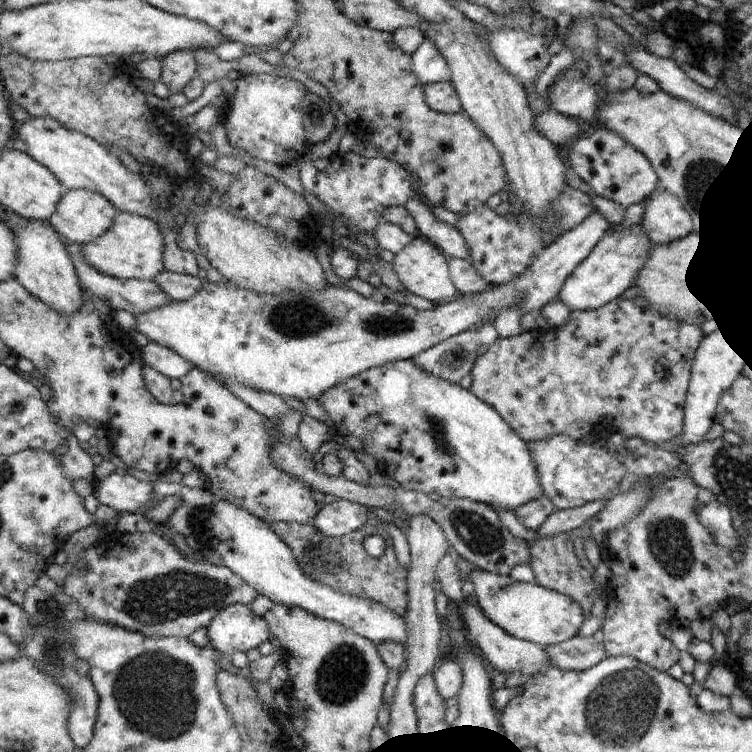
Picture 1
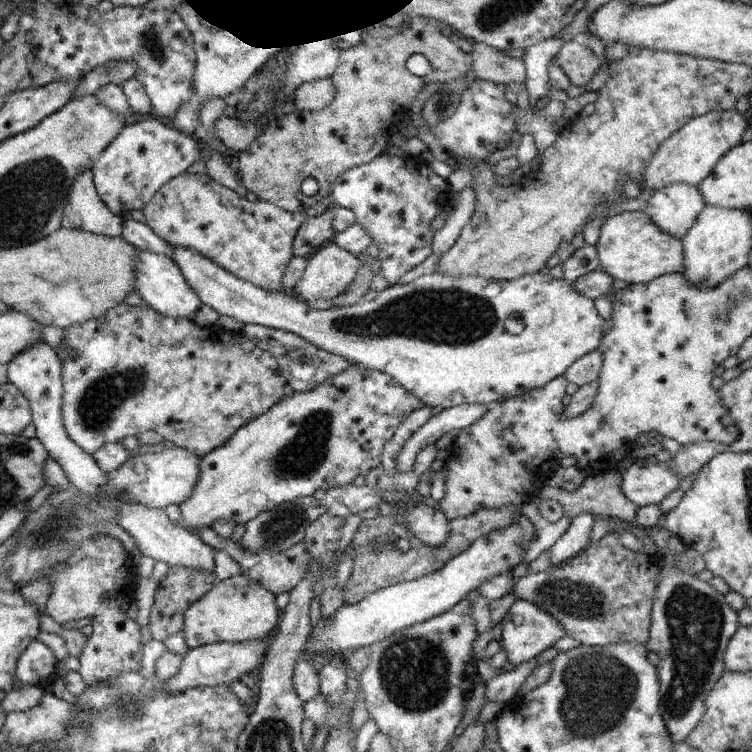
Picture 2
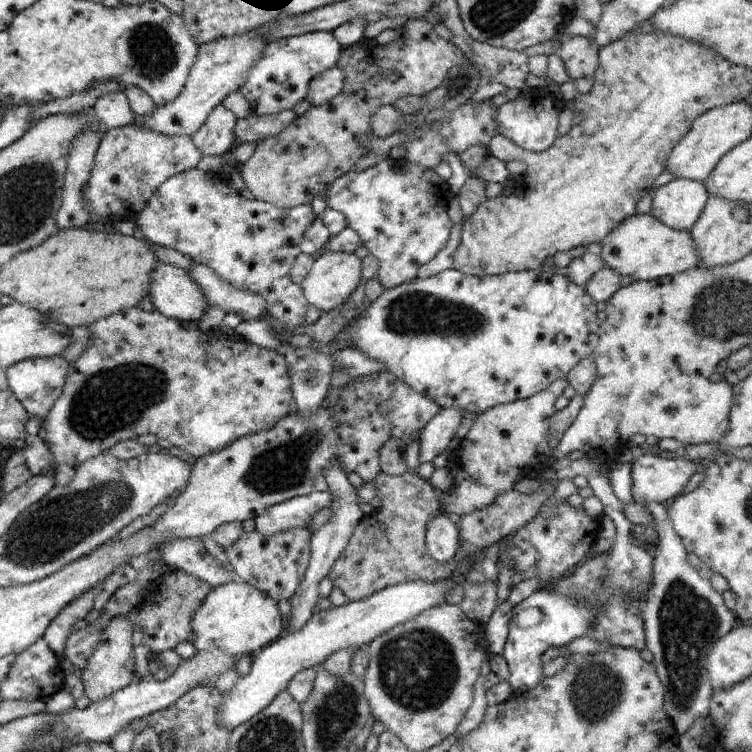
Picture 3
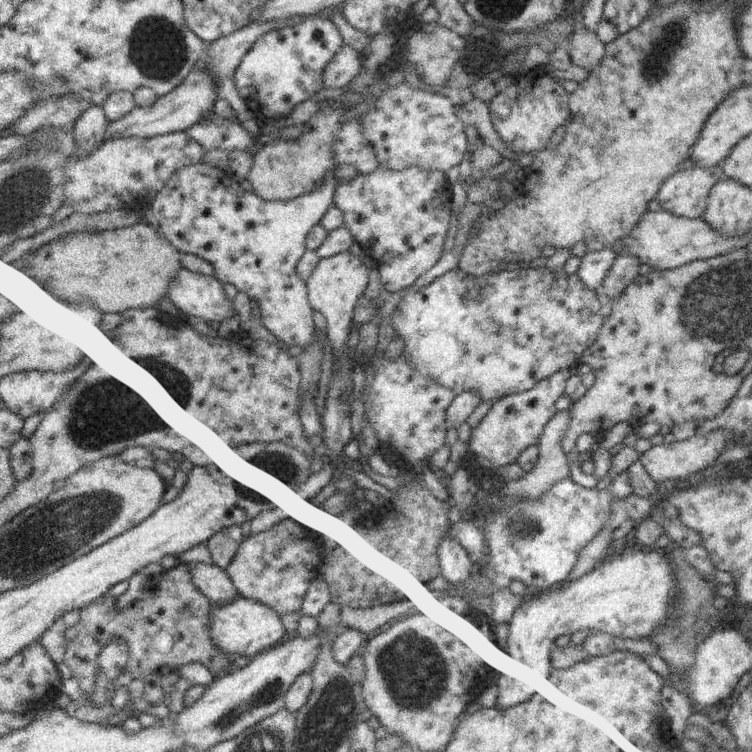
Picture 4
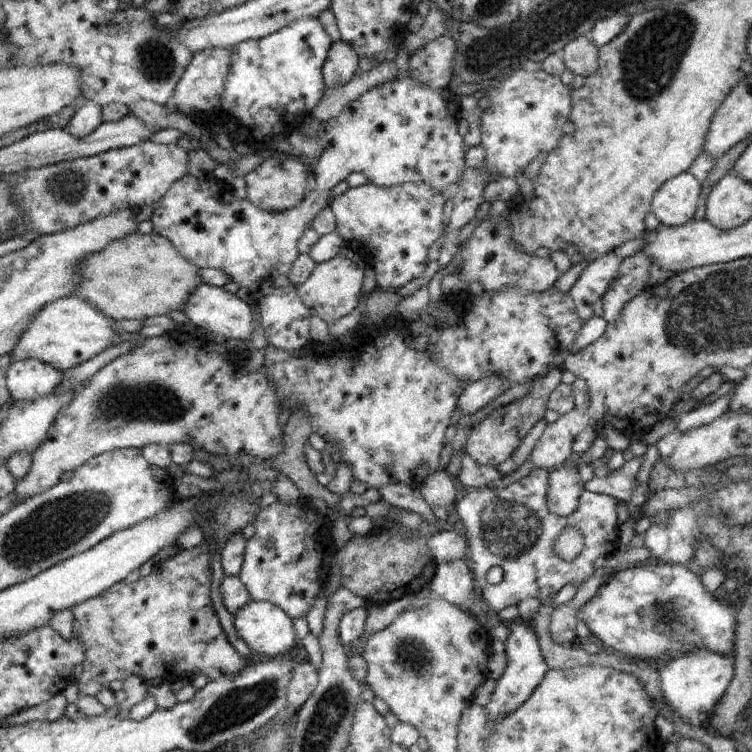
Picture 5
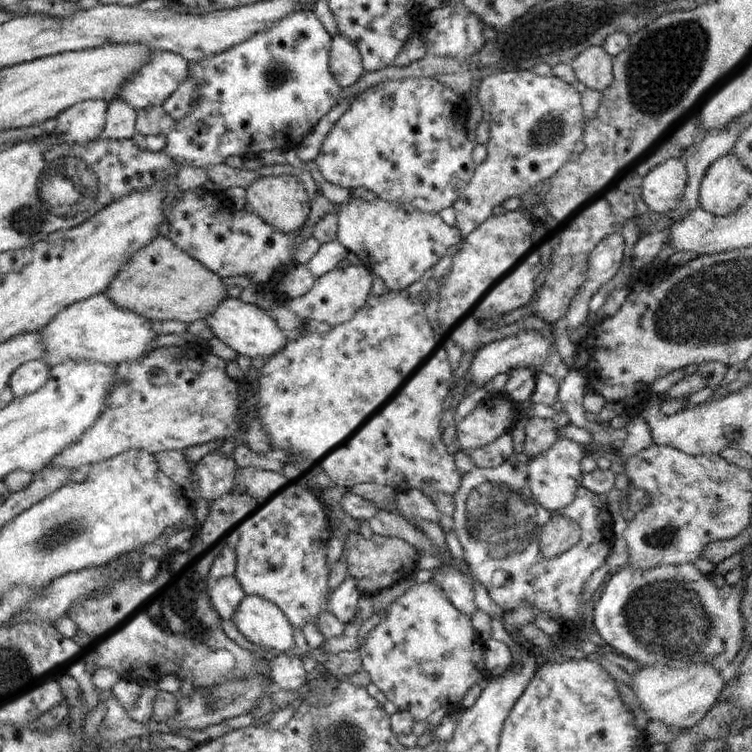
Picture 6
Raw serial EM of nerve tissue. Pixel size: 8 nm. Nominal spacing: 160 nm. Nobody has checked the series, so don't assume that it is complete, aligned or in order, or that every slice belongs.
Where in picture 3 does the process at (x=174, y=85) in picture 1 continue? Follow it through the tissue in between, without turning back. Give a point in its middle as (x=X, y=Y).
(x=580, y=56)

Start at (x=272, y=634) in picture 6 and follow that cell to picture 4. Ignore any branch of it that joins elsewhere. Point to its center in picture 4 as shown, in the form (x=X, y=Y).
(x=246, y=628)

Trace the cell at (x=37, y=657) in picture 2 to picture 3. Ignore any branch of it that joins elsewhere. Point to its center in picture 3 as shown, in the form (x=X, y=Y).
(x=36, y=675)

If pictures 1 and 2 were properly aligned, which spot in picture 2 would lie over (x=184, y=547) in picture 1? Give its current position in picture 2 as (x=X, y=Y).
(x=567, y=547)

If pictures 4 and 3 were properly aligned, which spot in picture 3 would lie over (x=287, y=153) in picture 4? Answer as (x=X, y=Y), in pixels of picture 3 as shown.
(x=283, y=159)

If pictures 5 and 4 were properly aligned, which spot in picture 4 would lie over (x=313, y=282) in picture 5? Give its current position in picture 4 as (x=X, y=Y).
(x=315, y=279)

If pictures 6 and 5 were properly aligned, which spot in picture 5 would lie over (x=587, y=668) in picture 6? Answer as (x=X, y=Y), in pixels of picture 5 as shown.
(x=590, y=671)

